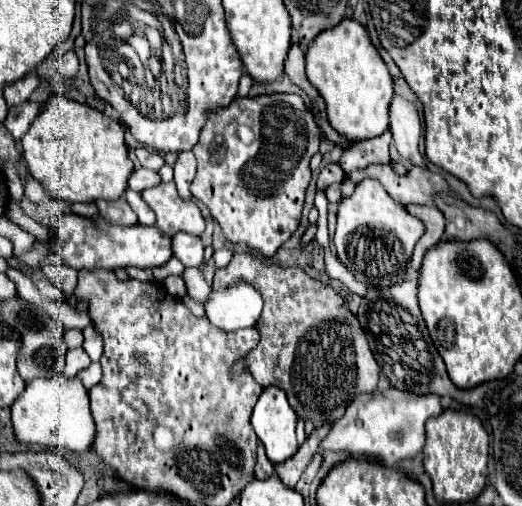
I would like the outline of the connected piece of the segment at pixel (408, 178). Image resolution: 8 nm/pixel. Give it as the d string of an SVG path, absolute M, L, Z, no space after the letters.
M372 165L370 169L362 173L350 173L348 177L354 183L360 183L364 177L380 181L386 193L400 205L428 205L434 203L436 193L450 193L450 185L444 177L432 171L422 171L420 167L412 167L406 175L400 177L392 171L390 165Z

